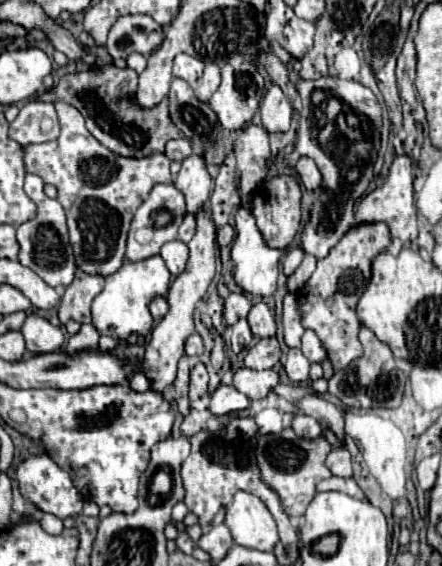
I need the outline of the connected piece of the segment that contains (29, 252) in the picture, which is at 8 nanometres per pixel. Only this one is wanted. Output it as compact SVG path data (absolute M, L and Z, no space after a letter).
M27 174L25 179L26 195L38 205L38 215L32 221L18 227L18 243L20 243L18 259L20 259L22 265L26 265L34 273L38 273L50 287L58 287L58 285L66 287L74 279L76 263L74 263L74 255L72 255L72 249L70 249L70 243L68 243L64 209L56 199L46 197L44 181L38 175Z

